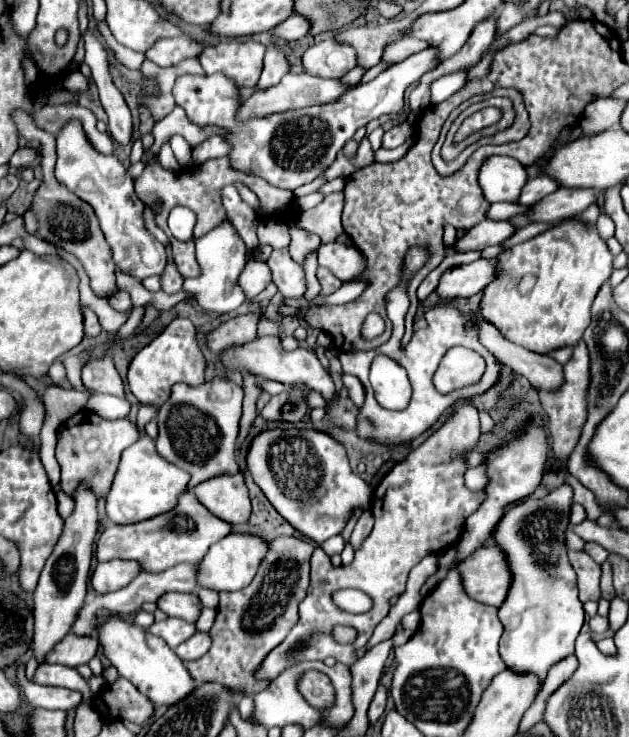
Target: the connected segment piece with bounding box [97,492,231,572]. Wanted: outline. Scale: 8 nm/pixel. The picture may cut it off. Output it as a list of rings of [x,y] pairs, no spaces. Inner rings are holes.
[[[185,492],[179,498],[179,504],[175,510],[155,516],[145,522],[129,524],[129,526],[119,526],[119,524],[107,524],[103,534],[99,536],[97,542],[97,560],[113,560],[113,558],[123,558],[123,560],[137,560],[143,568],[143,572],[163,572],[171,566],[177,566],[181,562],[193,562],[199,564],[211,544],[219,542],[231,532],[231,524],[213,516],[193,492]]]

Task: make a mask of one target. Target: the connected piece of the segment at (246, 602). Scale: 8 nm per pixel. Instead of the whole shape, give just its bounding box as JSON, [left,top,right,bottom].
[187,536,315,694]

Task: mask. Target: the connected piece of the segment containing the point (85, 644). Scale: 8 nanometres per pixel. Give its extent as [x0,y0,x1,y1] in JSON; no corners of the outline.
[47,634,99,666]

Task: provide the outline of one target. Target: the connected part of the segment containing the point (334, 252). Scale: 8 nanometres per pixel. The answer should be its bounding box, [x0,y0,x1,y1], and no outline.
[318,242,365,280]

